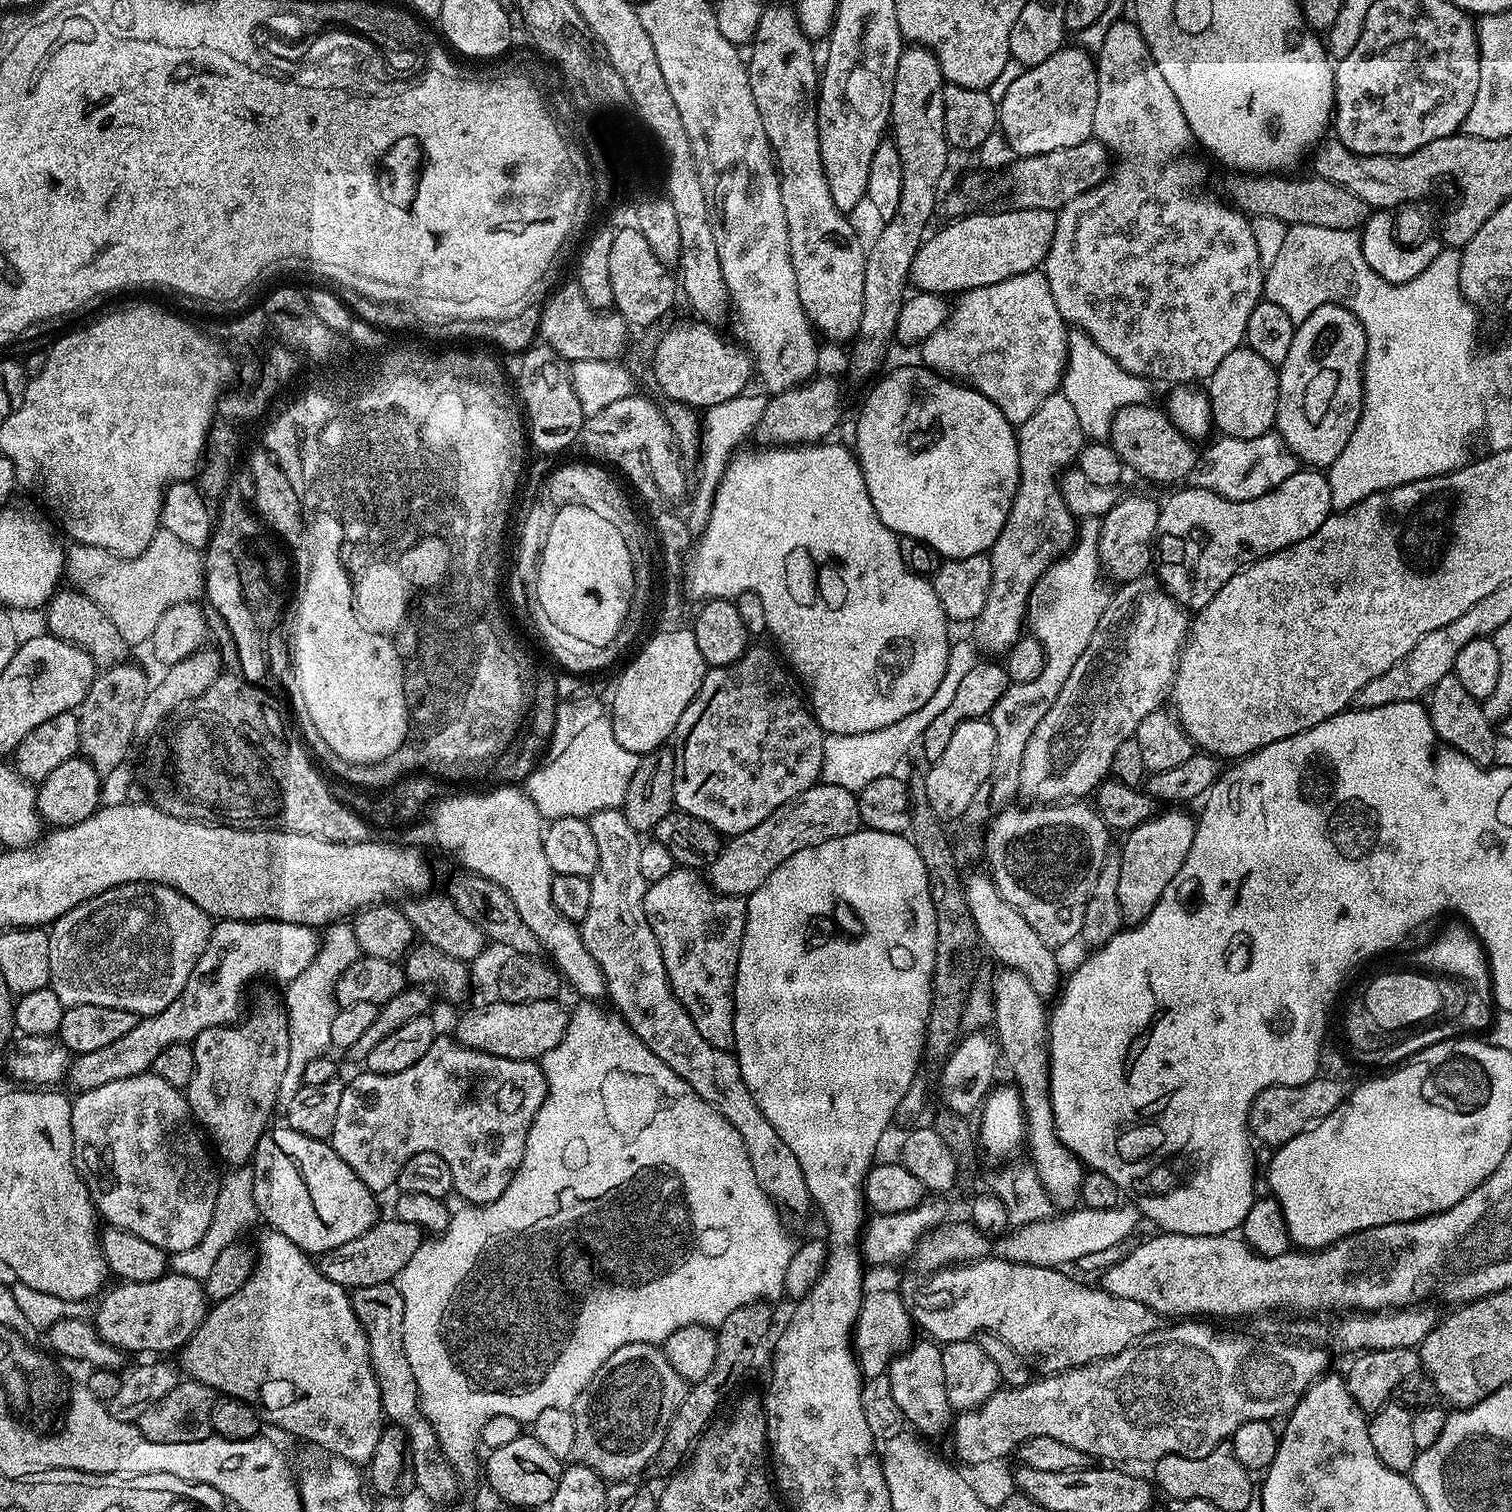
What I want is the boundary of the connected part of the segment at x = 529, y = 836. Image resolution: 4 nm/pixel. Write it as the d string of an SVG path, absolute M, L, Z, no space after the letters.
M496 786L493 792L464 792L461 796L446 796L437 799L431 809L432 832L436 835L437 842L446 851L453 852L468 867L465 869L471 875L493 880L495 884L502 886L502 890L506 890L510 898L514 898L514 904L518 906L522 920L526 922L526 926L530 926L530 930L534 930L543 951L550 957L551 963L556 965L556 970L566 981L567 987L569 984L580 998L587 998L592 1002L599 1001L601 999L599 996L603 997L608 991L604 974L598 962L594 960L594 954L586 950L579 927L565 918L558 910L558 906L554 906L552 897L554 873L550 862L546 862L544 853L543 831L546 824L525 789L520 786Z

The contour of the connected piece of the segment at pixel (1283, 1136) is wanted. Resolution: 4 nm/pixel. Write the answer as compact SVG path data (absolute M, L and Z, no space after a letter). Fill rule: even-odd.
M1317 1075L1315 1080L1298 1086L1278 1086L1263 1088L1254 1098L1252 1109L1248 1112L1248 1127L1251 1135L1264 1144L1279 1146L1290 1138L1302 1134L1315 1126L1319 1120L1327 1116L1346 1099L1350 1091L1349 1085L1342 1080L1335 1080Z

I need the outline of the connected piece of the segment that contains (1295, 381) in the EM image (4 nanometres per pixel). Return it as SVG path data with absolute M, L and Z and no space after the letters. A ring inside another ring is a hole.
M1340 304L1318 306L1310 318L1297 323L1294 342L1290 342L1290 350L1286 353L1286 362L1278 368L1280 385L1274 428L1305 465L1316 470L1327 469L1336 461L1338 454L1346 450L1346 442L1350 442L1354 426L1358 426L1364 405L1365 358L1366 330L1362 330L1362 322L1358 322L1356 315Z

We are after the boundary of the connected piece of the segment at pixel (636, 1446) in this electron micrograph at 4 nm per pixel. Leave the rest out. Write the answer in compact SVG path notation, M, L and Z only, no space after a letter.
M627 1344L614 1350L576 1399L575 1463L585 1464L608 1482L636 1478L666 1446L667 1428L683 1404L685 1391L686 1382L670 1366L663 1347Z

